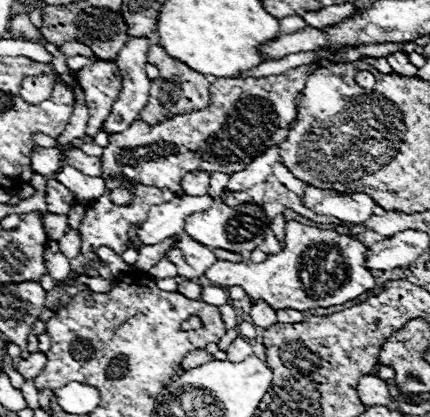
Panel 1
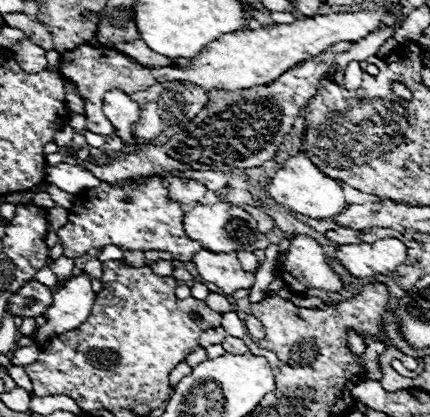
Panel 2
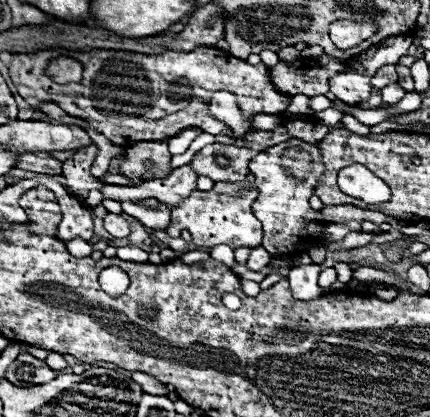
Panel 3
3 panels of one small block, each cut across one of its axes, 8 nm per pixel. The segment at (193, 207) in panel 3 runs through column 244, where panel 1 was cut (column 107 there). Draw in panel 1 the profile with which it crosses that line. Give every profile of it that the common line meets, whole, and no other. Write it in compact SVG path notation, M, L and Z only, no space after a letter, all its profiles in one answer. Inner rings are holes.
M108 180L106 182L106 192L92 200L90 206L86 206L86 216L80 224L80 238L82 238L82 252L94 252L98 246L108 246L112 248L116 254L122 254L126 250L126 240L128 240L128 228L130 224L142 224L148 216L148 208L151 206L156 206L156 204L164 204L164 202L170 202L173 198L176 197L174 192L170 192L168 188L156 188L156 186L132 186L130 182L120 182L120 180ZM112 188L126 188L134 194L134 200L126 206L110 206L112 200L110 200L110 192Z

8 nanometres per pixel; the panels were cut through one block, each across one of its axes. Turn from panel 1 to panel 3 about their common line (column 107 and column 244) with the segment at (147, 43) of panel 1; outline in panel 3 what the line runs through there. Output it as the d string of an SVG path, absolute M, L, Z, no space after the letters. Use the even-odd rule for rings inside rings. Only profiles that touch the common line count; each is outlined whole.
M227 90L216 92L214 98L212 98L210 110L212 110L212 114L214 114L218 120L226 122L226 124L234 130L236 136L242 136L242 134L248 132L248 126L250 126L252 118L244 118L244 116L240 114L237 99L232 92L228 92Z

